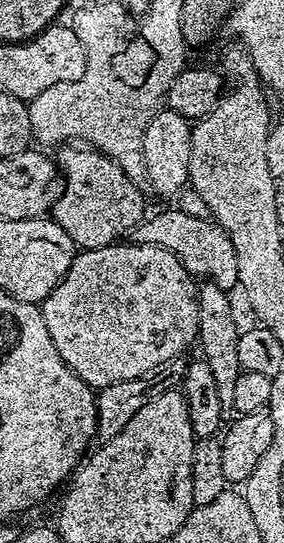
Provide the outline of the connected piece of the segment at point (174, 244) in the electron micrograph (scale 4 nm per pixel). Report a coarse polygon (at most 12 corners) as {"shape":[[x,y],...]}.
{"shape":[[181,209],[143,218],[137,242],[159,239],[190,275],[238,287],[229,231]]}

